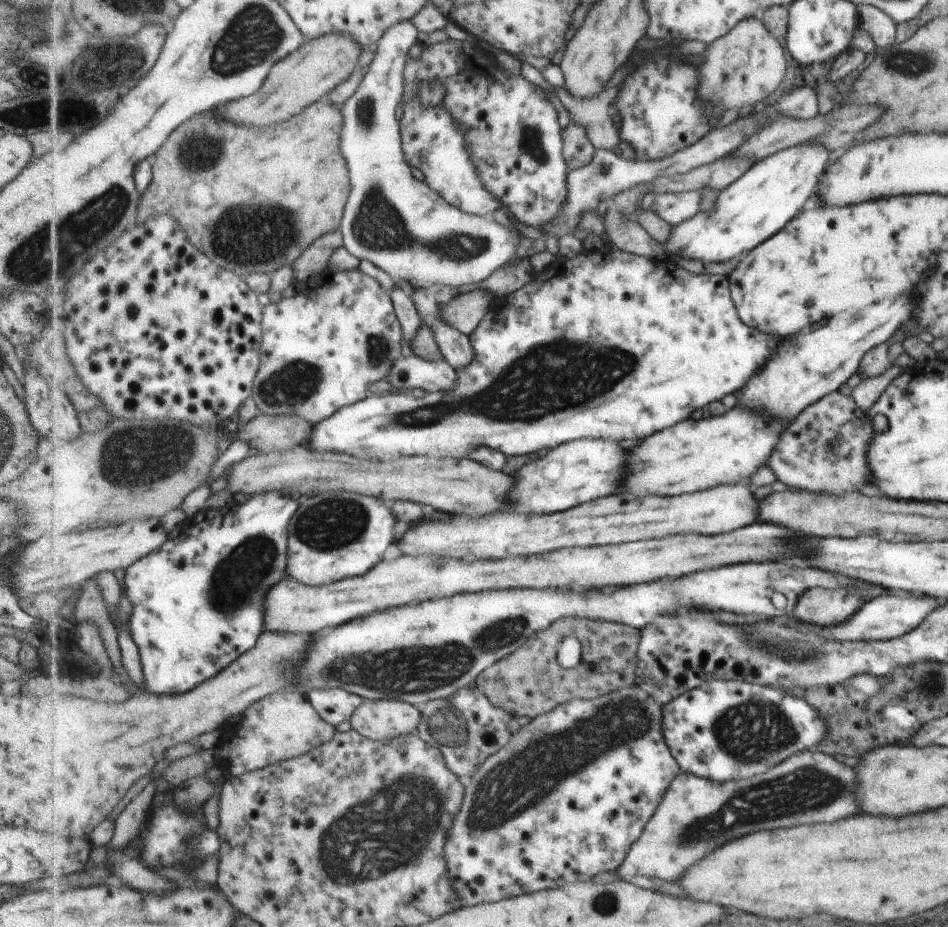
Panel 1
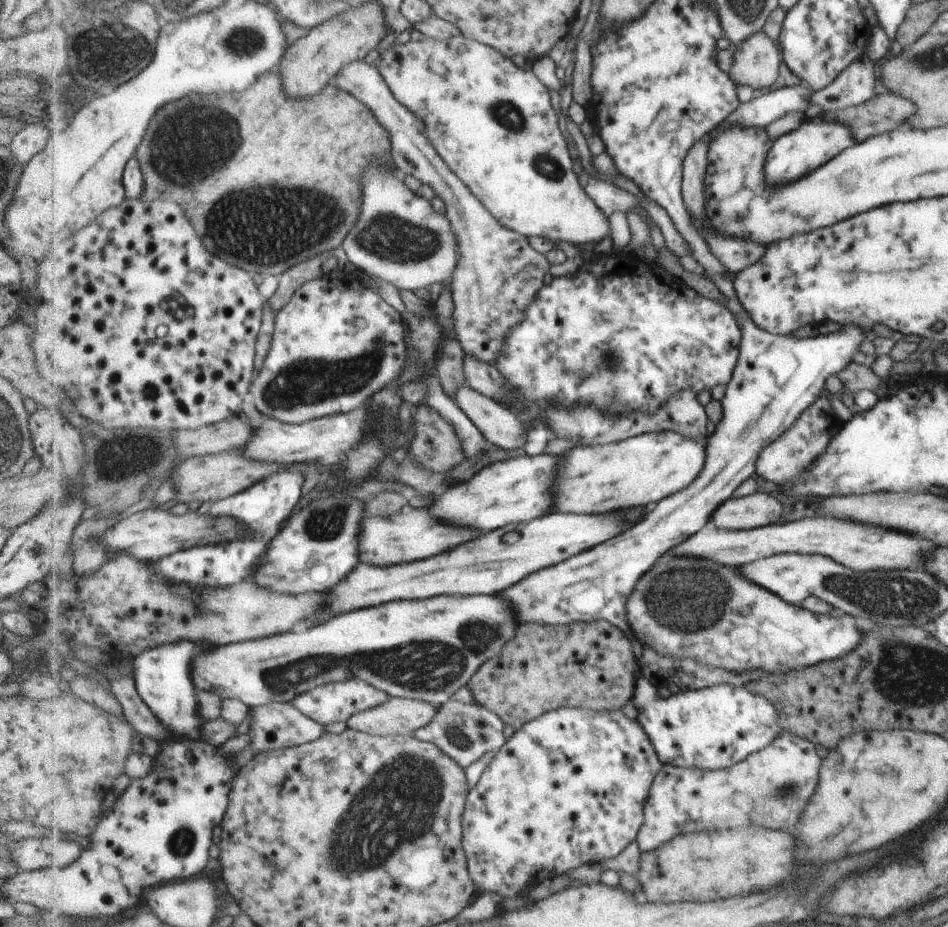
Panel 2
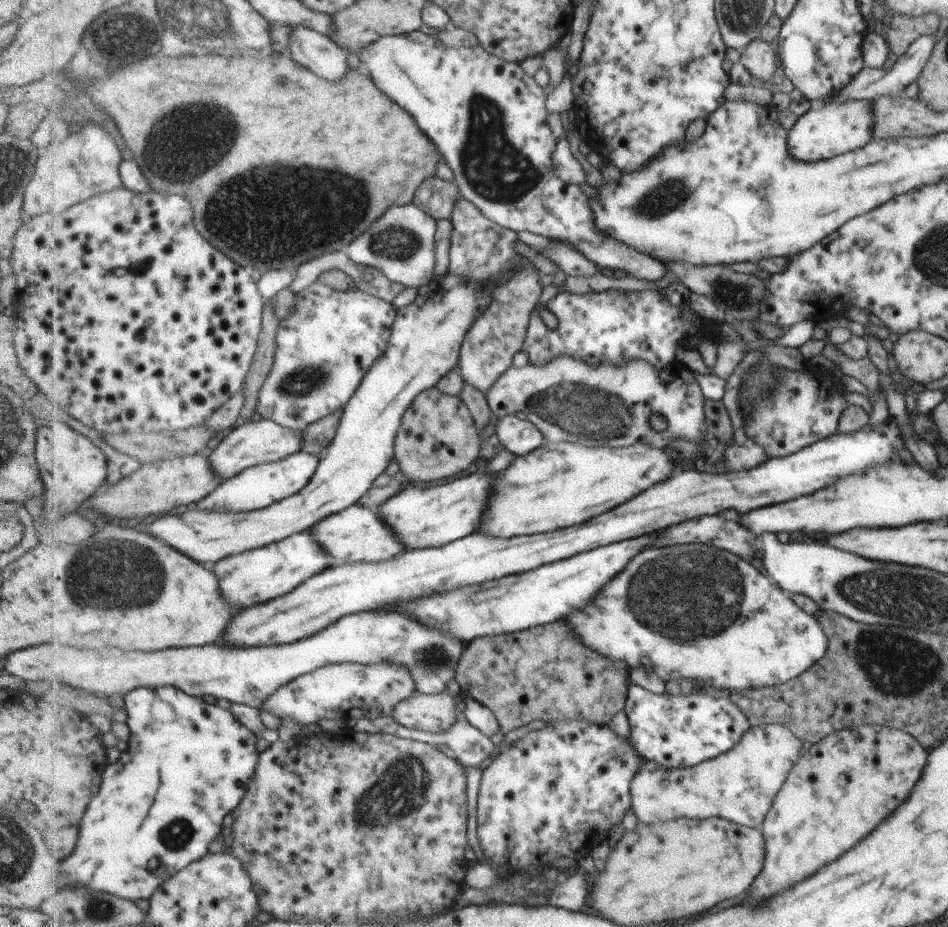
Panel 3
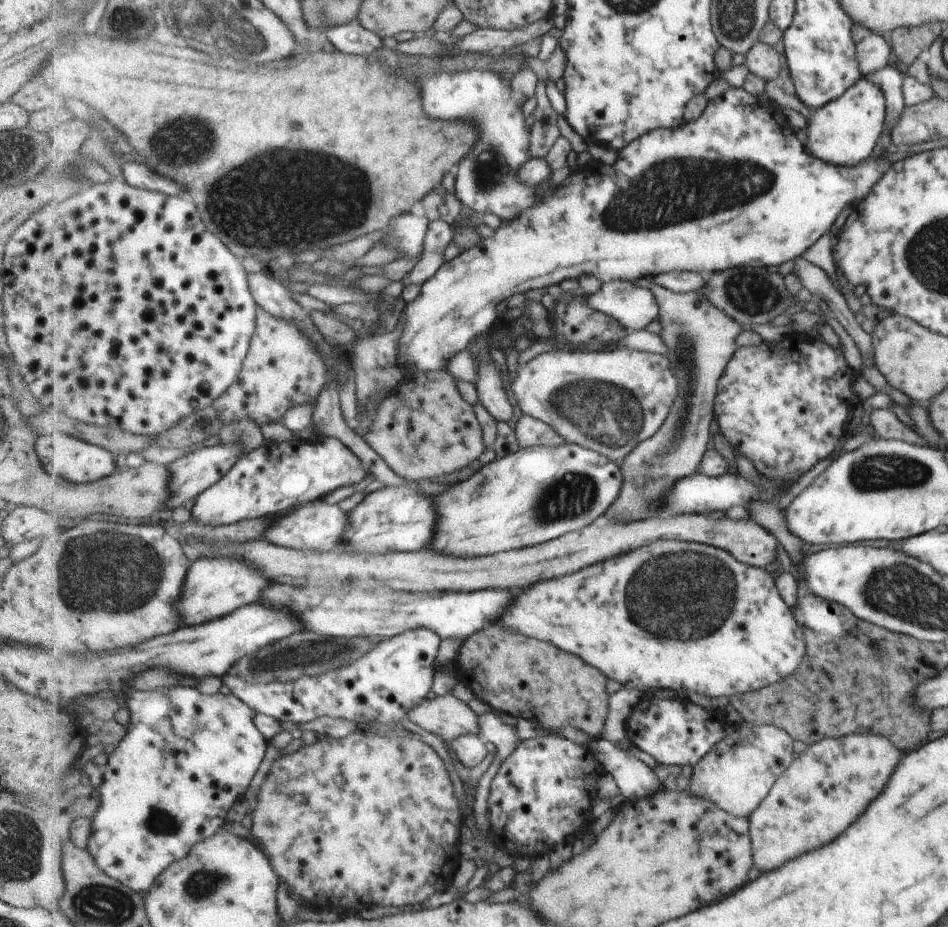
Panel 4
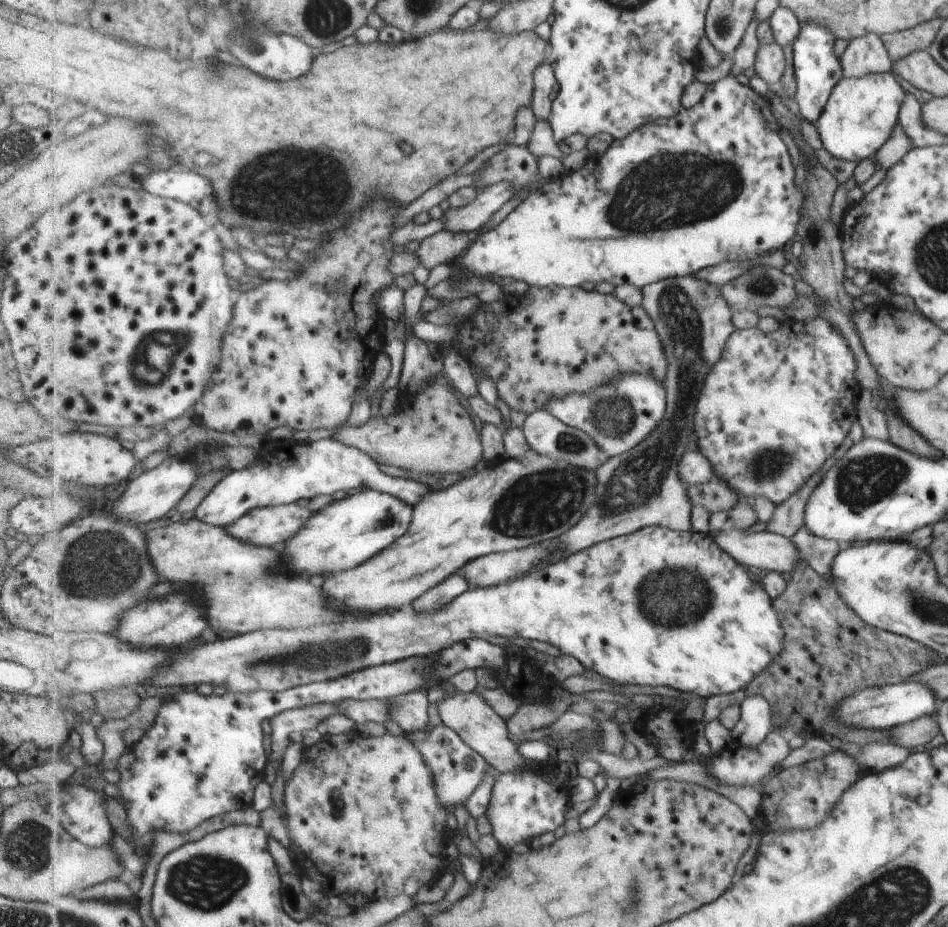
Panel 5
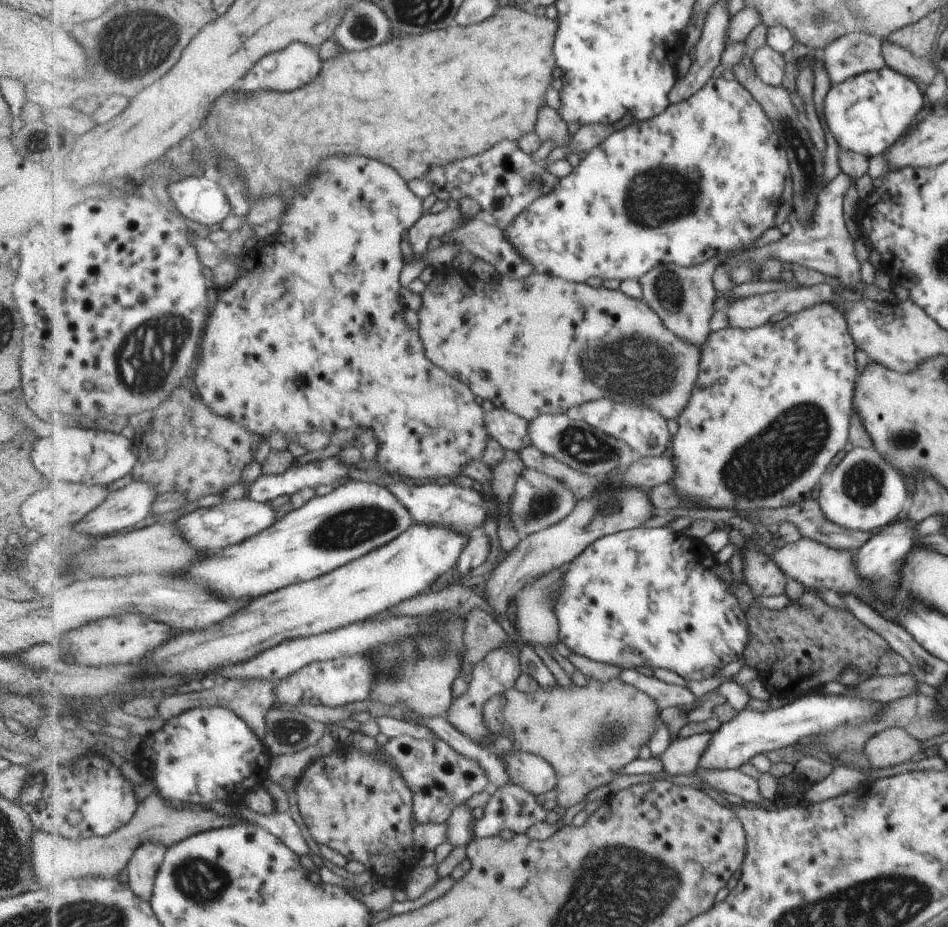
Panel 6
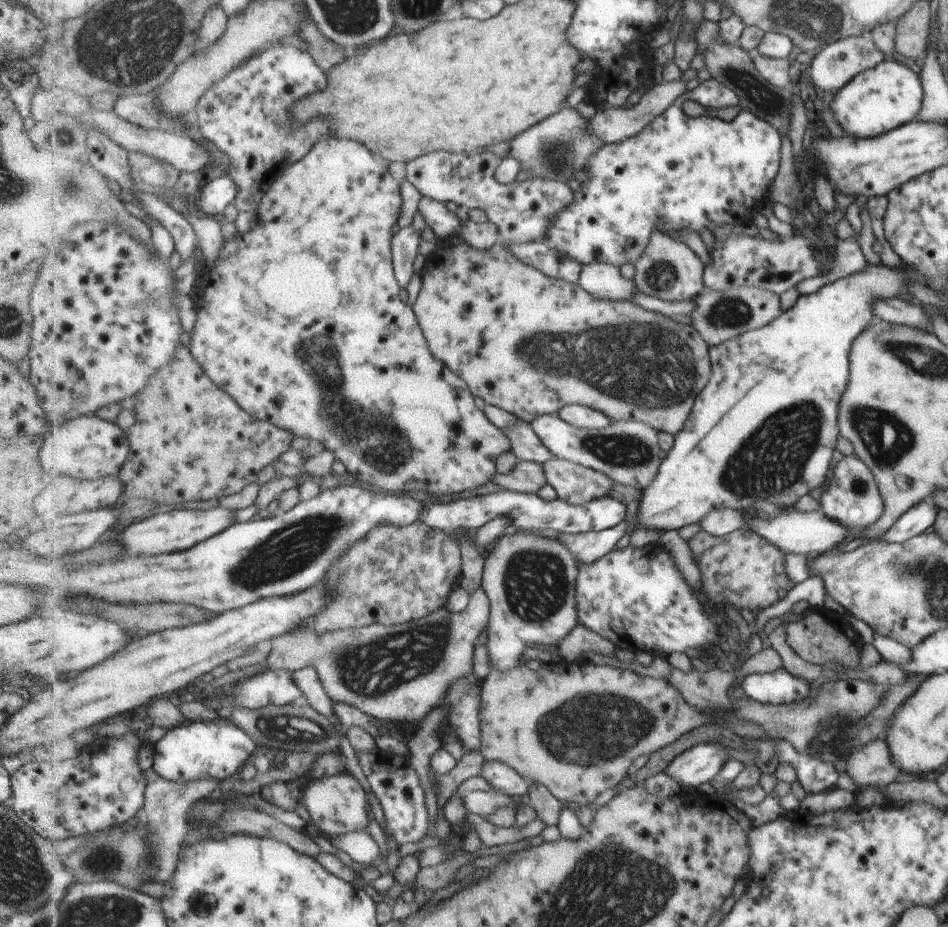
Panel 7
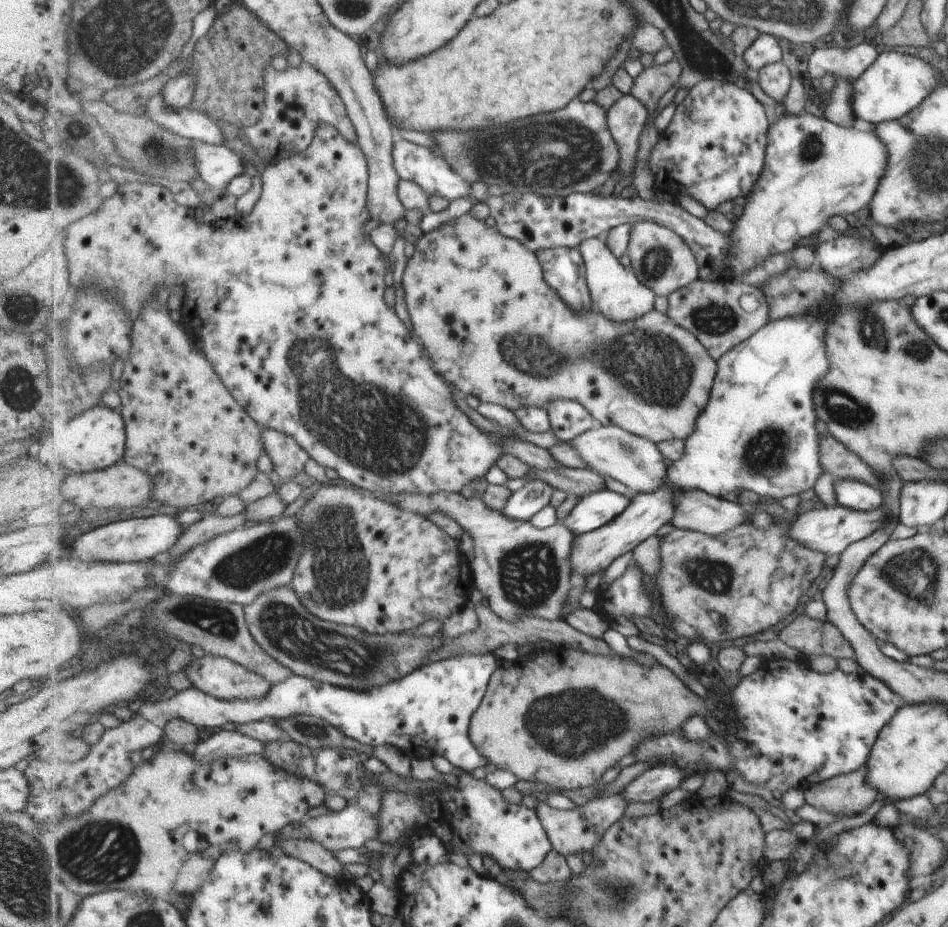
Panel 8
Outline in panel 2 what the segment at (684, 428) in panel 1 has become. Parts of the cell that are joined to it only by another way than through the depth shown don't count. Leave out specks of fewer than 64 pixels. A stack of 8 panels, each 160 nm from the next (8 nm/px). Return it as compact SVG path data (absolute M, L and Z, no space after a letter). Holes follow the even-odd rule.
M675 432L645 434L628 438L619 443L591 446L577 445L564 454L564 478L559 480L559 503L553 512L573 512L573 514L605 514L621 508L657 504L663 498L687 488L701 472L705 464L705 442L693 442Z

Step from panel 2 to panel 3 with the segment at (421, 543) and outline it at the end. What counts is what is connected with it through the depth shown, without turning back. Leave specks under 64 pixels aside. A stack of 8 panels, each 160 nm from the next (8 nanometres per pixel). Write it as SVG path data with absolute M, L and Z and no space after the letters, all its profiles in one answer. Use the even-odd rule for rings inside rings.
M359 503L331 515L327 519L320 520L310 529L316 537L317 544L327 552L331 553L336 564L353 564L357 562L383 562L399 552L403 552L403 544L395 540L395 534L385 522L381 512L361 506Z

